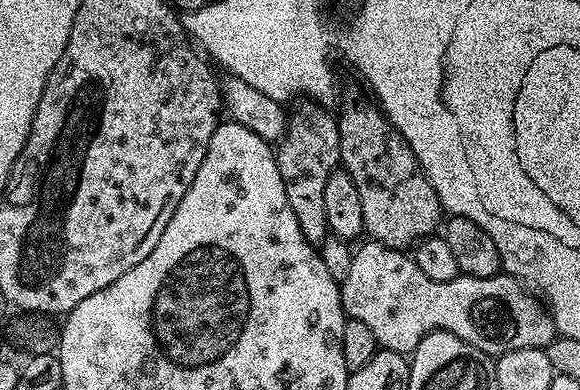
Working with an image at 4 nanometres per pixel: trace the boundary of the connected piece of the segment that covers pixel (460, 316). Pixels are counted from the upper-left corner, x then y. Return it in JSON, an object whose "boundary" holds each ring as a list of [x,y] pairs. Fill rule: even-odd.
{"boundary":[[[366,241],[359,251],[357,248],[351,254],[348,273],[340,280],[340,290],[342,309],[347,316],[368,325],[368,329],[372,329],[372,337],[376,337],[379,348],[405,356],[414,352],[422,338],[433,331],[452,333],[460,337],[460,341],[468,341],[468,345],[491,357],[525,347],[545,349],[556,337],[554,316],[514,276],[499,273],[481,279],[460,273],[452,281],[432,281],[432,277],[422,273],[405,250],[383,243]]]}

